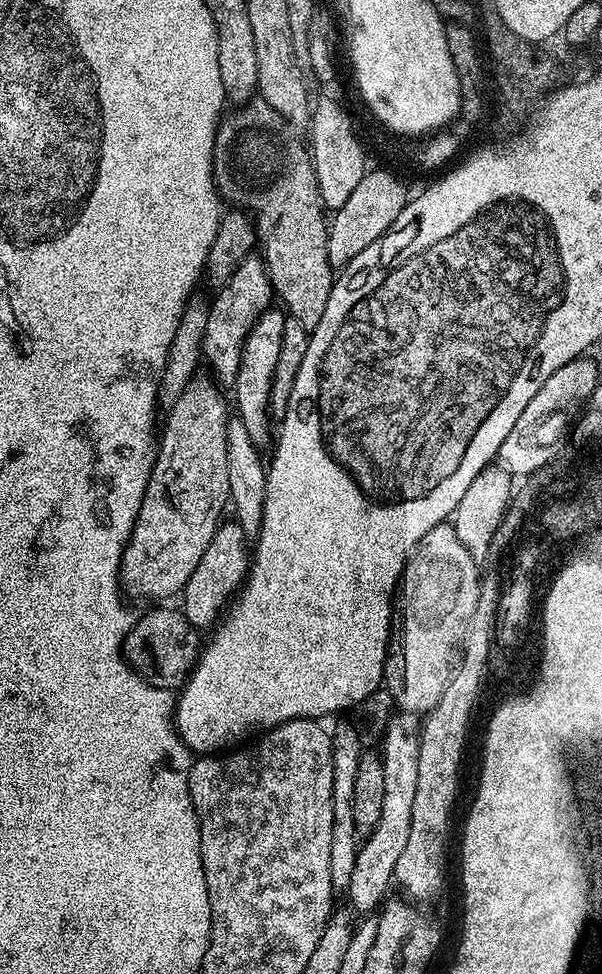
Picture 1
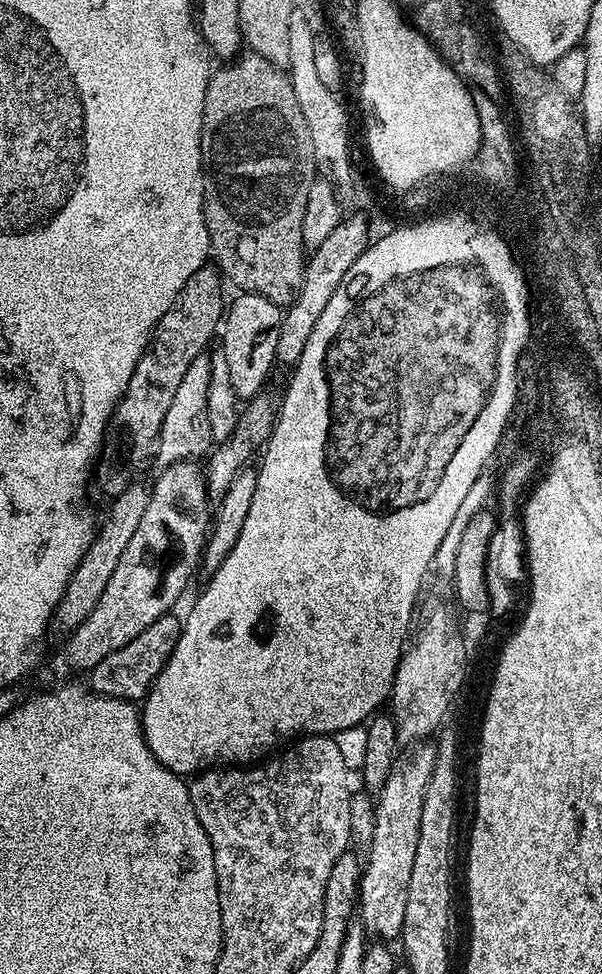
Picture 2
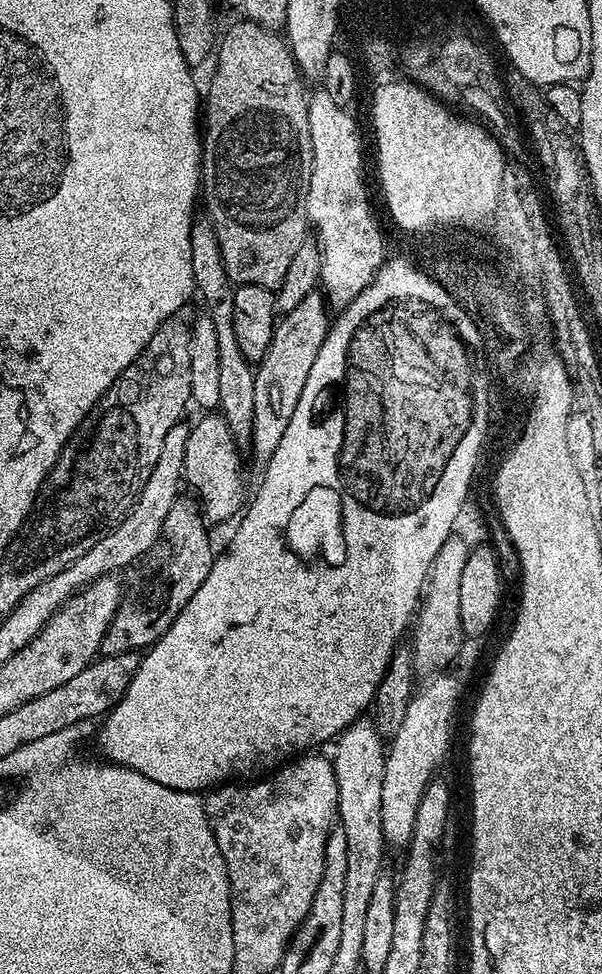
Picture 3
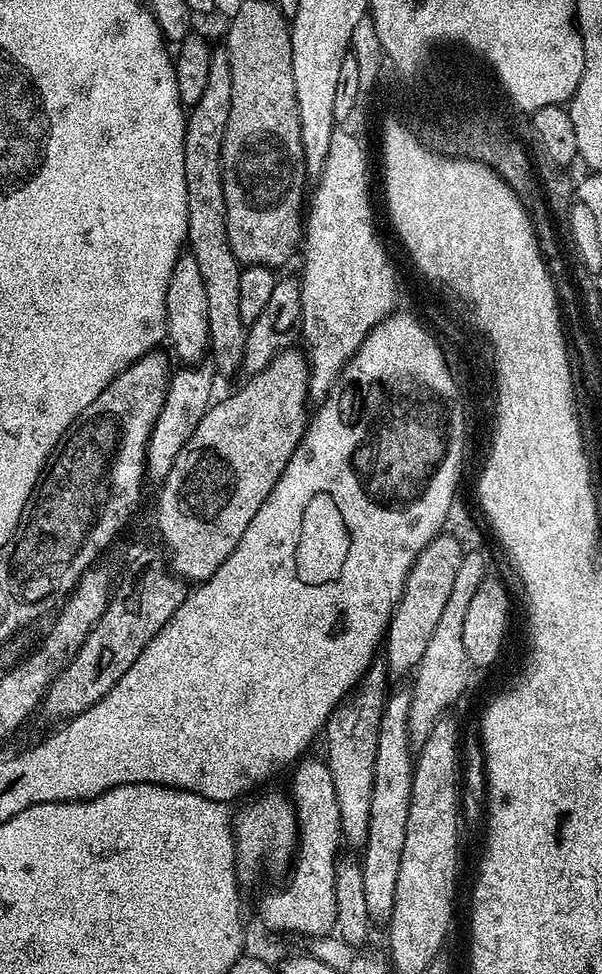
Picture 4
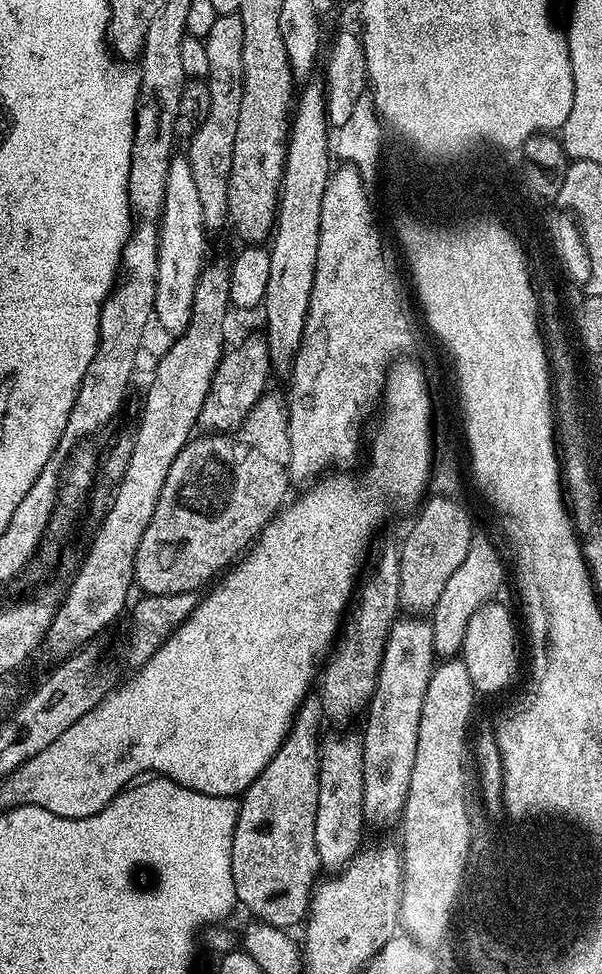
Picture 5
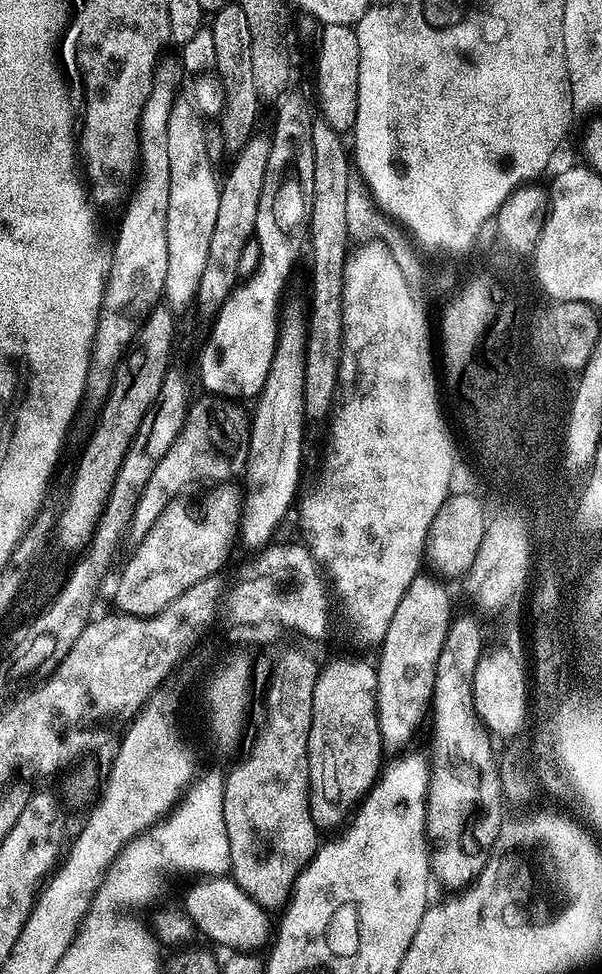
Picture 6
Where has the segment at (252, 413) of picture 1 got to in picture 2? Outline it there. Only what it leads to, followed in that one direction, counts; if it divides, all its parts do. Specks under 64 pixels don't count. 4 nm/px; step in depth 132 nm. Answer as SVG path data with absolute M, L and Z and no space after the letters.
M245 292L227 305L222 317L222 335L219 347L226 354L226 366L230 369L230 382L234 385L237 401L247 402L265 391L272 364L277 363L278 334L282 319L281 305L270 302L258 294Z

